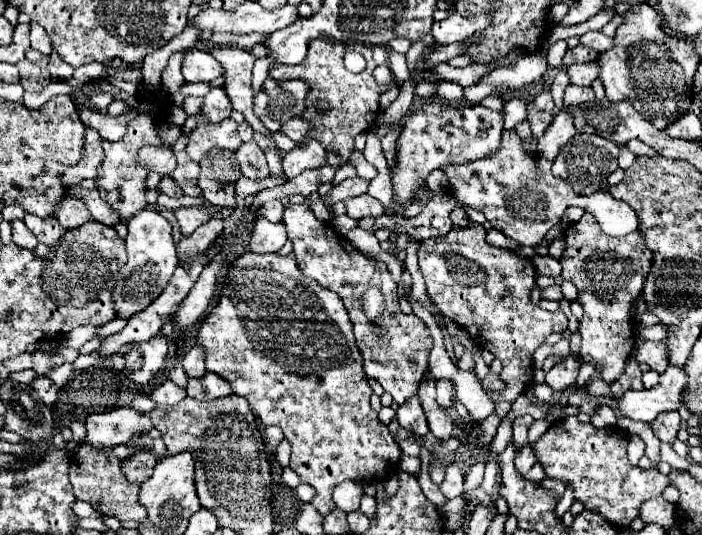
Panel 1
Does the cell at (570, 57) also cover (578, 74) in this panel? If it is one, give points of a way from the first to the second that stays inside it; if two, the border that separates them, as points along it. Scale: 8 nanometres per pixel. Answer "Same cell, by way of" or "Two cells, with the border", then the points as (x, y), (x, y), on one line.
Two cells, with the border (565, 67), (570, 67), (574, 64), (589, 64), (598, 60)

